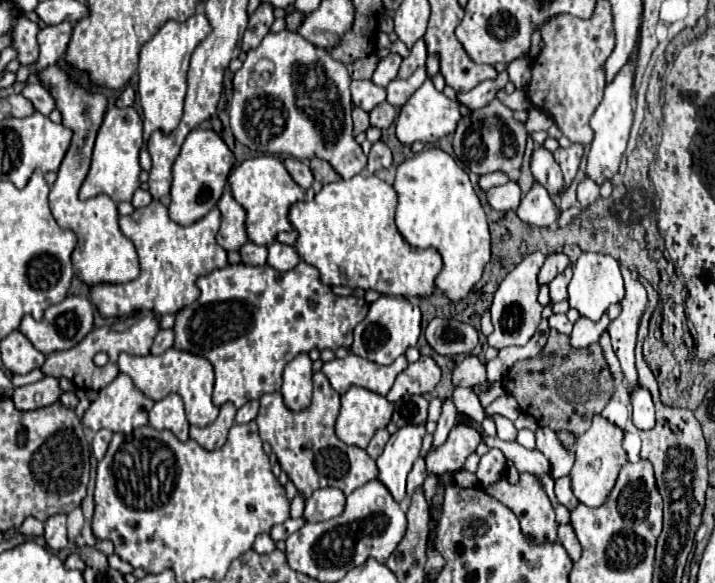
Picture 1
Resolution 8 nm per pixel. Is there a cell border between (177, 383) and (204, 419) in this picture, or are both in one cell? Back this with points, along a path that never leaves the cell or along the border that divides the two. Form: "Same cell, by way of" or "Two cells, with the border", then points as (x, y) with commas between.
Same cell, by way of (175, 381), (181, 375), (192, 416)

